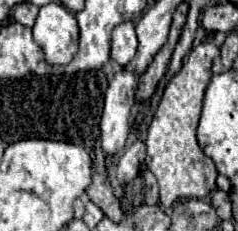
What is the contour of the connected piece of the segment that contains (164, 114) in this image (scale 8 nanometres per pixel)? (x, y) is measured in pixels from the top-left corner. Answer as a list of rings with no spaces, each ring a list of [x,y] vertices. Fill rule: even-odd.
[[[205,42],[193,48],[183,69],[167,83],[165,93],[159,101],[159,107],[153,115],[153,121],[147,129],[145,164],[157,177],[159,183],[159,201],[169,209],[177,199],[183,197],[205,197],[215,189],[217,169],[213,161],[203,153],[197,143],[195,131],[201,115],[203,91],[211,79],[211,61],[219,56],[220,49],[212,42]]]

